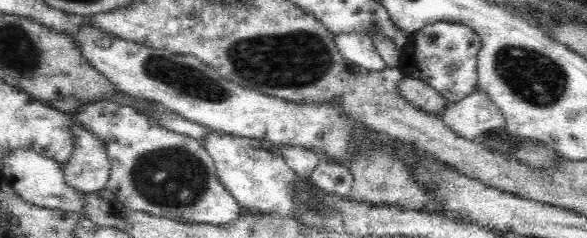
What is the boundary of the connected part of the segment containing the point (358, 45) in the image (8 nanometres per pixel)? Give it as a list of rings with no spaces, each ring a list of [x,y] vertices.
[[[342,33],[333,34],[333,39],[342,58],[351,64],[366,68],[368,71],[386,69],[386,64],[374,48],[370,37],[359,33]]]

